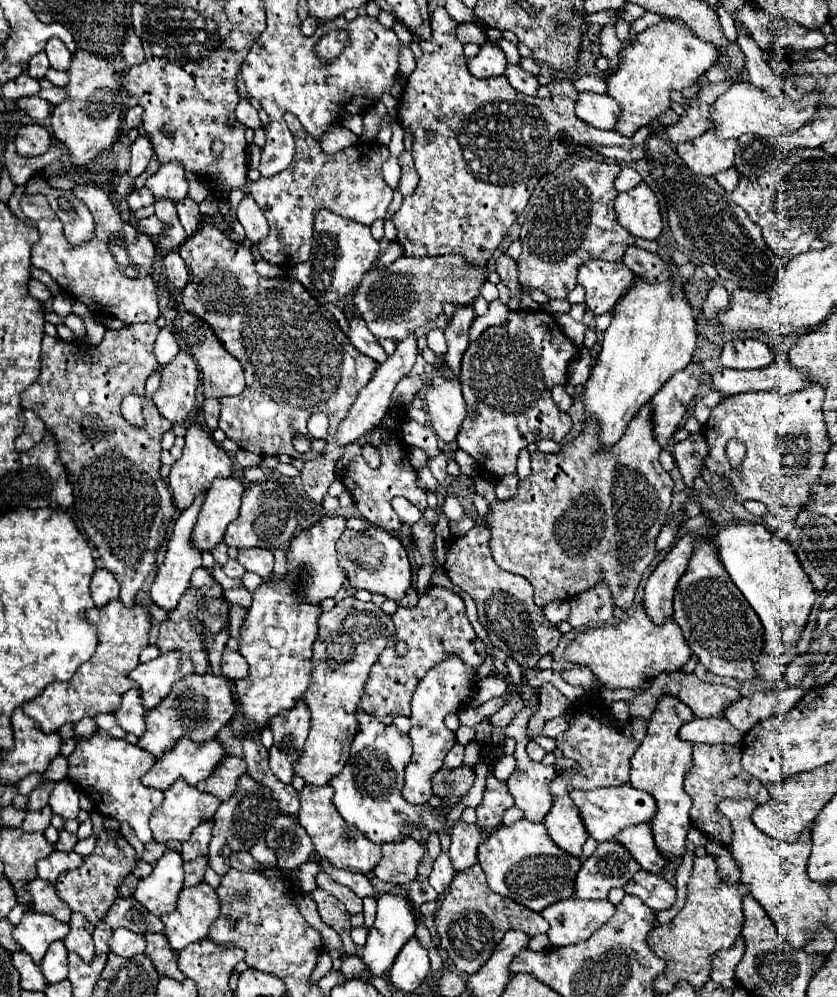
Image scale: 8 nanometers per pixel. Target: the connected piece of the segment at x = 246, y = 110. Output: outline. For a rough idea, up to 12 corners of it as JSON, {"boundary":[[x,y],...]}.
{"boundary":[[246,98],[236,106],[240,124],[260,128],[258,112]]}

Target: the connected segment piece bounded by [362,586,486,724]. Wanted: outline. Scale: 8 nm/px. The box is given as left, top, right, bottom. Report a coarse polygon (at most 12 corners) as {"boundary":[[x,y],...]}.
{"boundary":[[432,586],[398,608],[394,644],[370,670],[364,712],[410,714],[416,684],[446,654],[472,668],[486,646],[464,600]]}

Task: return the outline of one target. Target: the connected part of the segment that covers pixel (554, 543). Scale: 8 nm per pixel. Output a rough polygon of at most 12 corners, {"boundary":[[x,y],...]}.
{"boundary":[[648,402],[590,418],[490,506],[492,556],[570,600],[632,606],[674,486]]}

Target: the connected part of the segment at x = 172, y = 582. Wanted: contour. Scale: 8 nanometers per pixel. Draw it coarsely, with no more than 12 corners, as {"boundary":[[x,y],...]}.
{"boundary":[[196,494],[176,520],[168,552],[150,588],[152,600],[174,610],[202,568],[192,532],[206,500]]}

